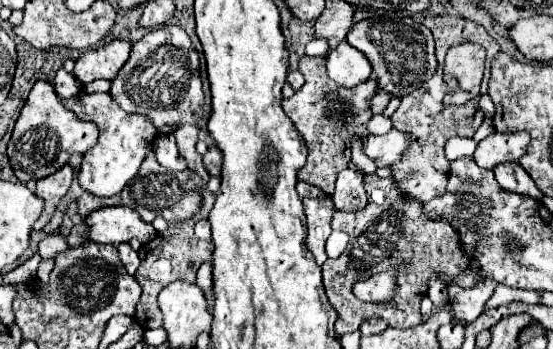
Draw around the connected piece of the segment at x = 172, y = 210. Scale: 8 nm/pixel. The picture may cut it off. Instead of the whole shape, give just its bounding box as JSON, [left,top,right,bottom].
[77,151,189,223]

